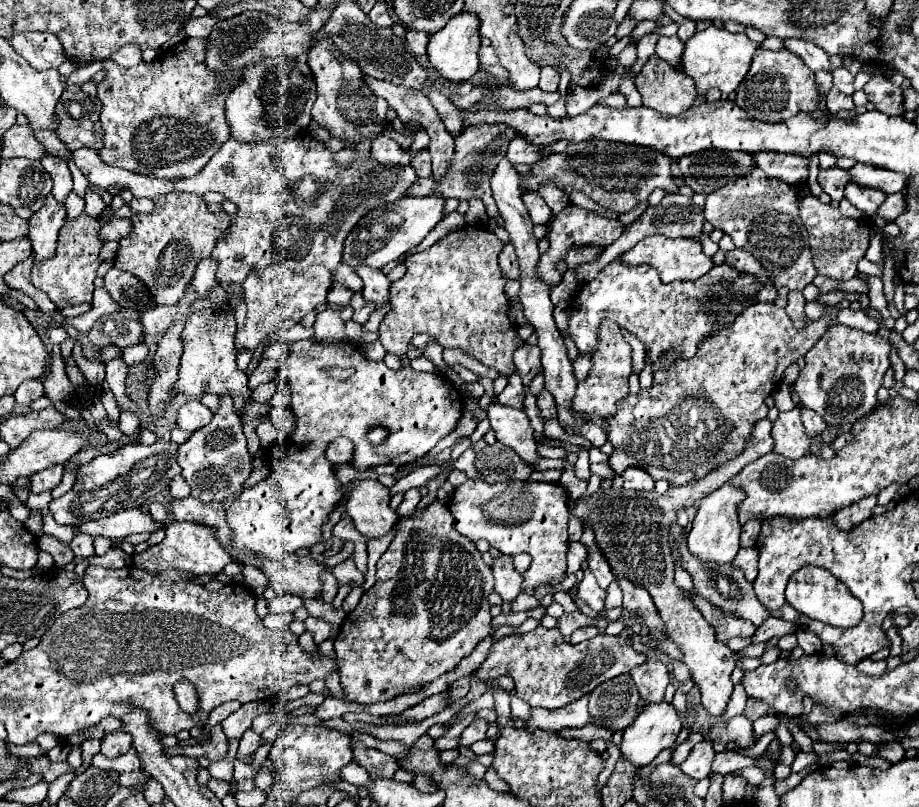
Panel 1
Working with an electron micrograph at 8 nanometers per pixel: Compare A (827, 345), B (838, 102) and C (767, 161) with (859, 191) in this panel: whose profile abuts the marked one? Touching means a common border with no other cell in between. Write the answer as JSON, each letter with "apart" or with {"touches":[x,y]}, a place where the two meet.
{"A":"apart","B":"apart","C":"apart"}

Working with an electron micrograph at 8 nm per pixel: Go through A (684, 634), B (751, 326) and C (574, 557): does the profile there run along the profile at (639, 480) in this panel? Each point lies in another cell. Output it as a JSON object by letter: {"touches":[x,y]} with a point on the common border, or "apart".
{"A":{"touches":[637,490]},"B":{"touches":[639,467]},"C":"apart"}

